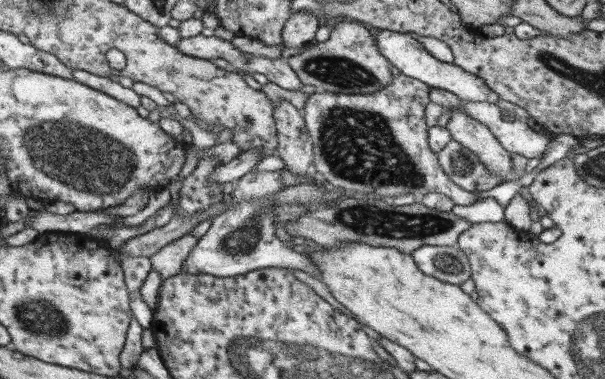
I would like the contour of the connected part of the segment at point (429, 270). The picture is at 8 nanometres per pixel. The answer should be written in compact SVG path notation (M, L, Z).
M421 245L410 255L416 269L424 273L424 276L457 286L470 278L467 257L460 248Z

